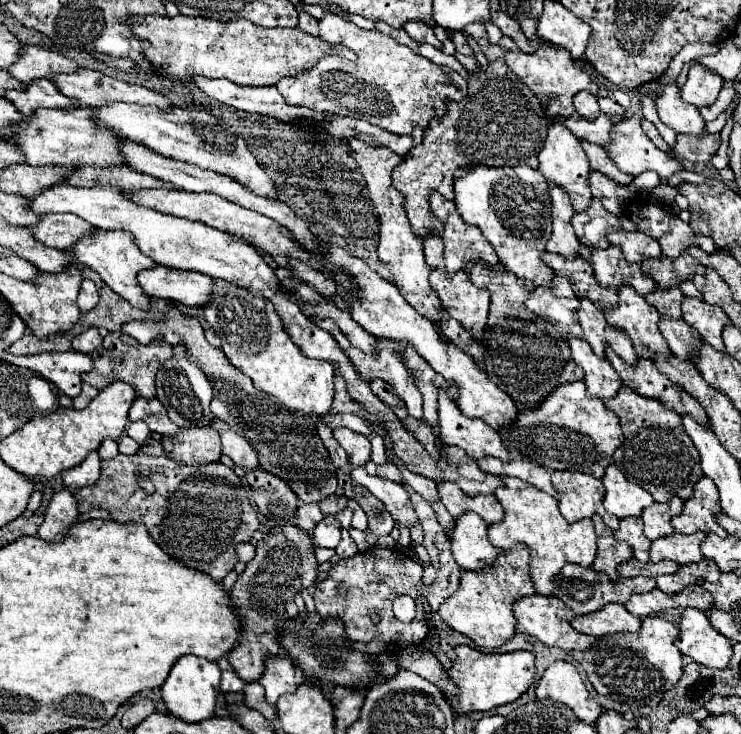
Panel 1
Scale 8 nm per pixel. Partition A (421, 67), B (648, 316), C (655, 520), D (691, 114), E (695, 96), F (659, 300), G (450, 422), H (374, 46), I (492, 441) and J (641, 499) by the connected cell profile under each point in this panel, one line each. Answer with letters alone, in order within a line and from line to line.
A H
B
C
D
E
F
G I
J

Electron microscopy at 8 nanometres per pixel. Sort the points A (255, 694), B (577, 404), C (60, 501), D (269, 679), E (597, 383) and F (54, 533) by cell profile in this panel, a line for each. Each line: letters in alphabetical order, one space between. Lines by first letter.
A
B
C F
D
E

